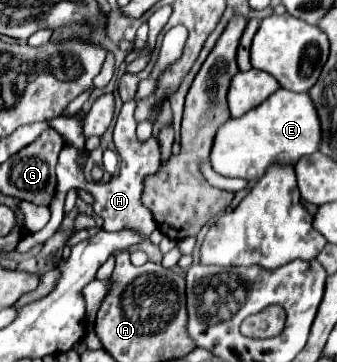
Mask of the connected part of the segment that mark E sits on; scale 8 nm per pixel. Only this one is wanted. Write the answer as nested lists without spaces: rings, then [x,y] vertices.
[[[278,89],[262,105],[250,109],[238,119],[228,119],[214,135],[210,165],[222,177],[240,177],[246,181],[260,179],[264,169],[278,161],[294,165],[300,157],[318,151],[320,123],[308,93]]]

